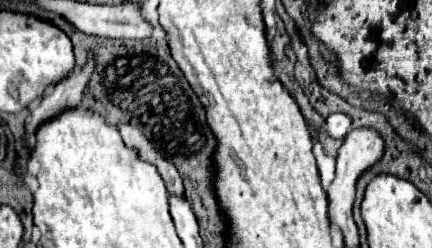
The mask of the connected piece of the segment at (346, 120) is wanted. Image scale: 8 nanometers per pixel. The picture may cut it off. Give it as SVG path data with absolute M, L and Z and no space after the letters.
M333 113L327 117L327 123L325 123L325 133L331 135L331 137L337 137L337 139L343 139L353 127L353 119L345 113Z

